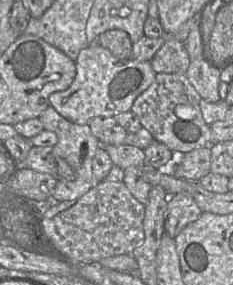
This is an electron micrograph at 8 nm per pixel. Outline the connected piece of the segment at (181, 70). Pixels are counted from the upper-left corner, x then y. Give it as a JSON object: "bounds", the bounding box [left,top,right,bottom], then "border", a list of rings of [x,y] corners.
{"bounds":[150,36,190,74],"border":[[[167,36],[164,44],[154,54],[150,63],[156,74],[185,74],[189,67],[190,58],[184,47],[184,43],[172,36]]]}

